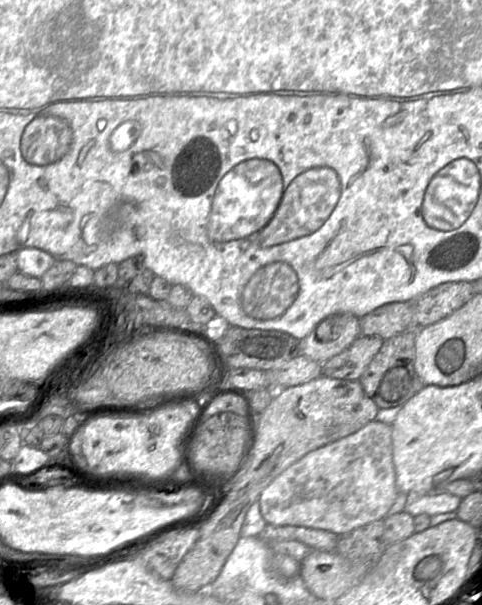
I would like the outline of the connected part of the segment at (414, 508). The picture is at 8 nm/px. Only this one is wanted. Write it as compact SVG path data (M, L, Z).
M440 491L427 495L407 495L403 511L412 517L452 513L456 510L459 499Z

